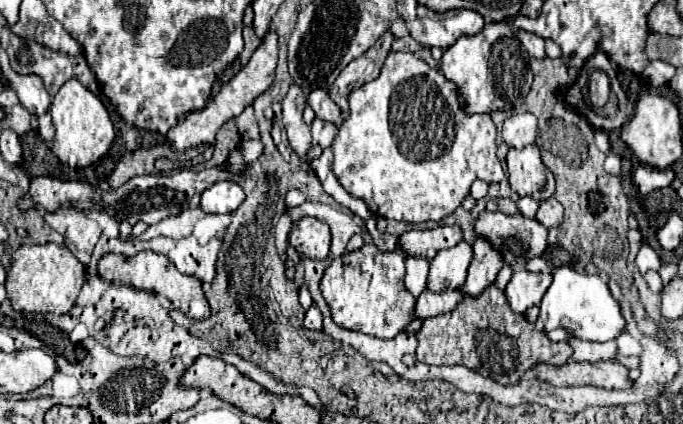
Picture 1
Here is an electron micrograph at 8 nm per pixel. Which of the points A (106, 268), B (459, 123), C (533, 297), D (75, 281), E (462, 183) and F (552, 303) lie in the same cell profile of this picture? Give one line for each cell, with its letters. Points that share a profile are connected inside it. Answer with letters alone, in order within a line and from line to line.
A
B E
C
D
F

